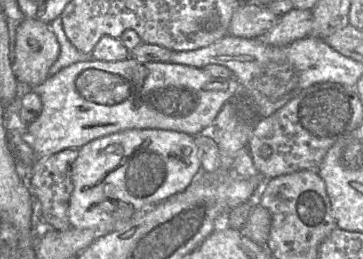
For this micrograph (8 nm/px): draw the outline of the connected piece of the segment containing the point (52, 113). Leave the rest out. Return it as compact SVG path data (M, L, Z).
M132 56L125 60L116 62L107 62L91 58L61 69L58 73L50 75L41 85L34 89L34 91L37 92L41 98L42 111L33 122L27 124L26 132L23 134L22 138L33 149L37 158L43 158L65 149L80 149L92 140L128 129L171 130L183 132L195 137L200 135L206 128L214 125L216 117L224 104L236 97L239 90L240 83L235 77L228 79L216 78L206 73L201 68L195 68L183 64L174 64L170 62L146 62L138 60Z

